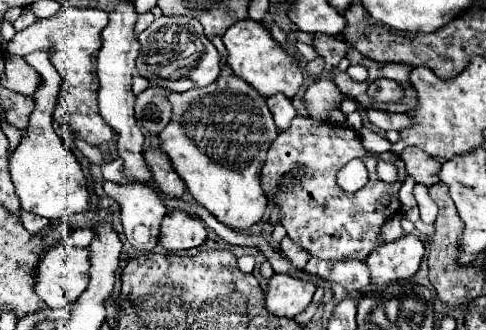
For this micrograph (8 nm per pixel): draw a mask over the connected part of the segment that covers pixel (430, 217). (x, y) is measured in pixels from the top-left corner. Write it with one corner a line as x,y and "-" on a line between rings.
417,185
415,187
415,199
419,203
419,213
421,213
421,221
423,223
433,223
437,217
438,207
433,203
433,199
427,195
427,187

